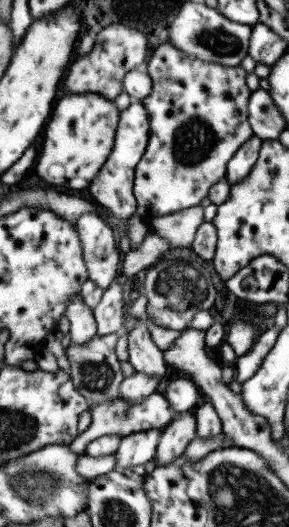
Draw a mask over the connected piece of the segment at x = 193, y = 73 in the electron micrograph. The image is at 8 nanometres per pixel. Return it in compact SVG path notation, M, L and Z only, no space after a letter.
M168 37L165 42L162 42L153 51L148 62L147 71L153 79L153 90L146 99L142 100L142 103L149 109L151 115L151 134L145 157L142 158L142 161L137 165L134 186L134 194L137 197L138 203L136 214L145 222L149 222L158 216L165 216L177 213L177 211L188 210L189 207L196 207L202 203L202 199L205 197L209 198L210 190L213 185L226 177L229 163L234 157L234 154L255 135L249 120L249 99L254 91L248 83L249 71L246 71L241 66L226 67L224 65L218 65L218 63L200 61L200 59L190 57L190 55L186 55L184 51L180 51L180 48L176 47L175 43Z

